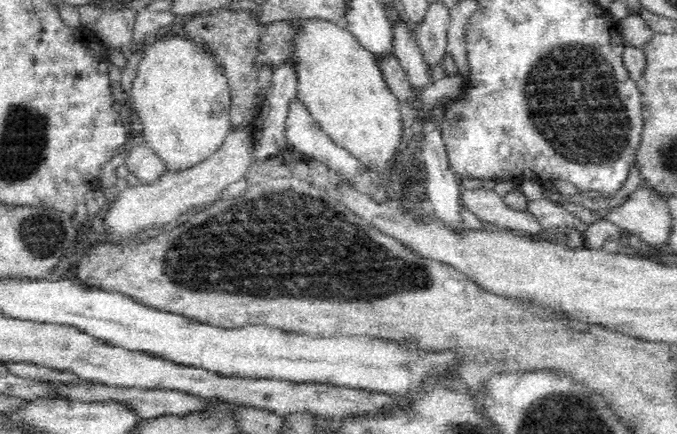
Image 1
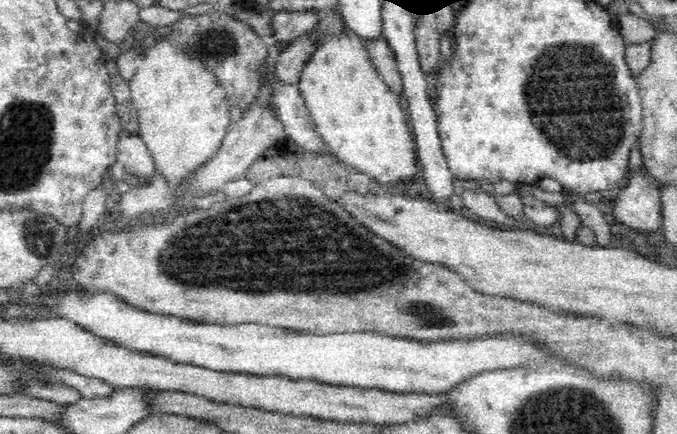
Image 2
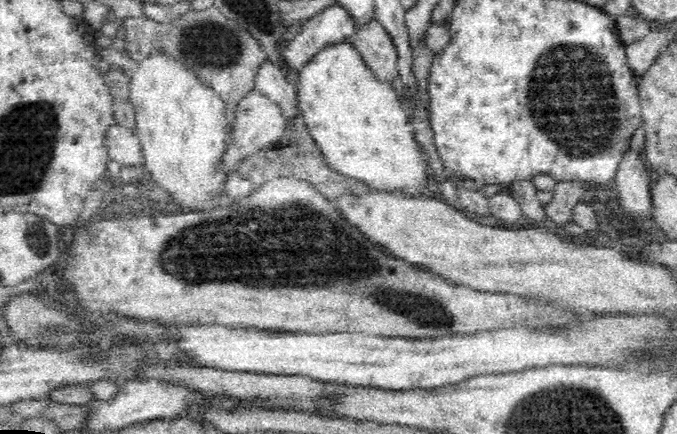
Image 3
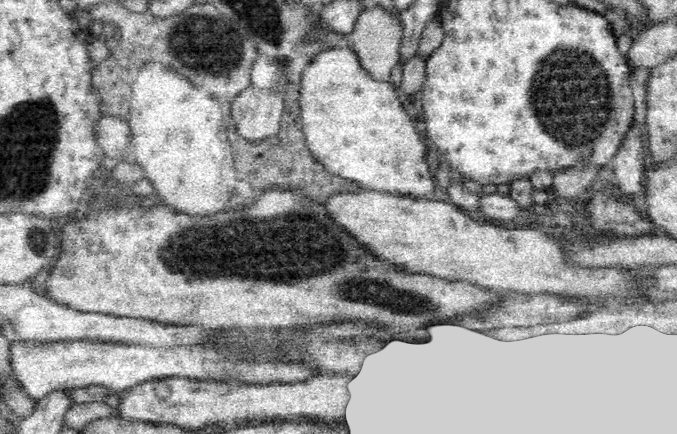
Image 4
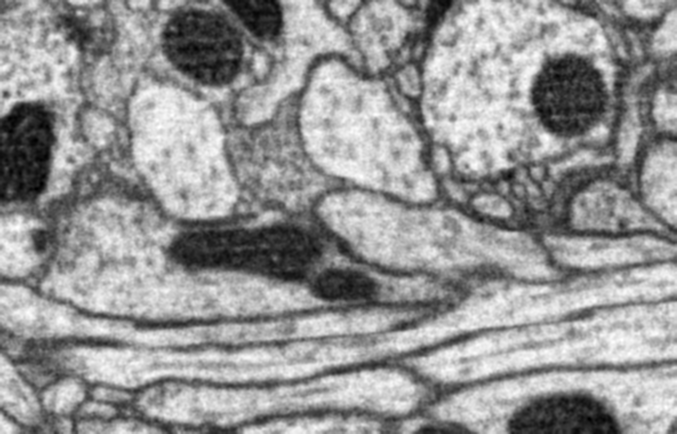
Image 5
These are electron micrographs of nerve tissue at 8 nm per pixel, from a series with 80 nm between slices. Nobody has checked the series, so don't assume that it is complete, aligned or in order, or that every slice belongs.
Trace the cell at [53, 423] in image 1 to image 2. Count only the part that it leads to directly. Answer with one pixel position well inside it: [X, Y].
[96, 419]

